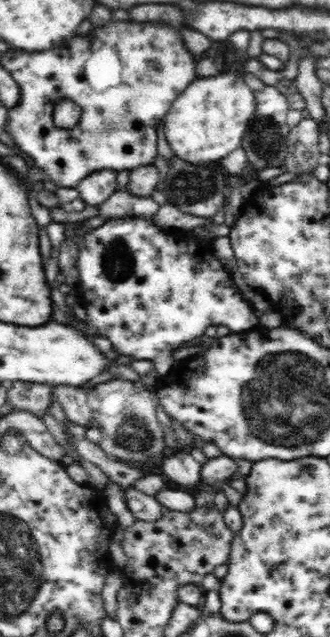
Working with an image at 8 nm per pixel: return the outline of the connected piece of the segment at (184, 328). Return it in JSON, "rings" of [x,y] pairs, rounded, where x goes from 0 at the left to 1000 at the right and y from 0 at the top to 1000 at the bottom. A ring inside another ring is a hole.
{"rings":[[[455,339],[388,341],[324,347],[312,355],[270,363],[255,375],[239,380],[233,389],[233,421],[239,427],[236,452],[245,455],[248,468],[261,480],[261,495],[267,495],[267,499],[261,499],[258,504],[261,509],[282,516],[285,527],[324,529],[352,556],[400,559],[406,565],[448,564],[464,567],[470,581],[485,590],[500,590],[515,581],[515,575],[527,567],[521,551],[545,546],[545,543],[558,543],[558,540],[576,537],[576,534],[594,534],[600,527],[618,524],[618,518],[624,518],[630,512],[673,509],[691,512],[703,523],[718,523],[764,516],[785,509],[785,501],[770,491],[770,484],[764,485],[764,479],[755,473],[733,466],[727,457],[721,457],[721,451],[715,451],[715,446],[706,441],[700,429],[673,418],[667,408],[648,400],[642,383],[624,385],[615,381],[609,389],[606,383],[570,383],[570,377],[561,377],[548,366],[527,370],[521,367],[503,367],[497,359],[485,359],[485,356],[467,353],[467,347],[461,347],[461,341]],[[621,391],[630,391],[636,397],[639,411],[606,414],[606,396]]]}

